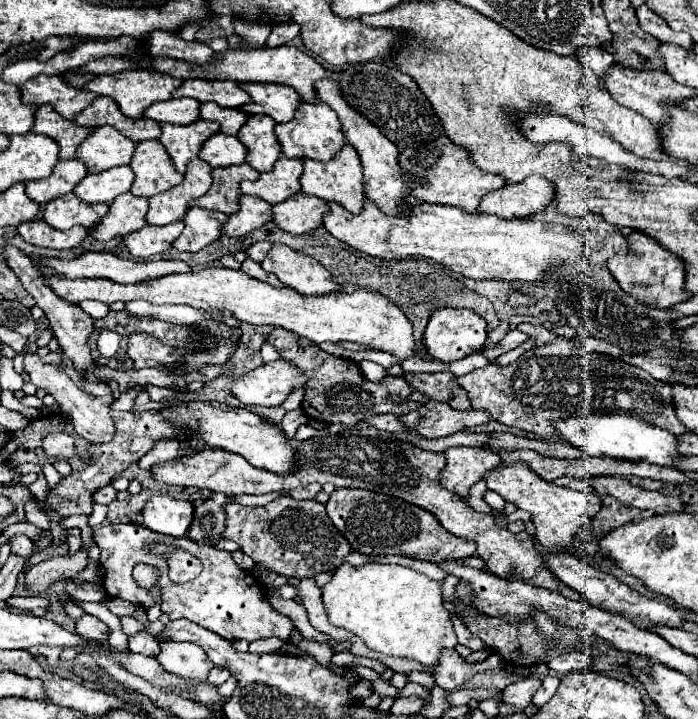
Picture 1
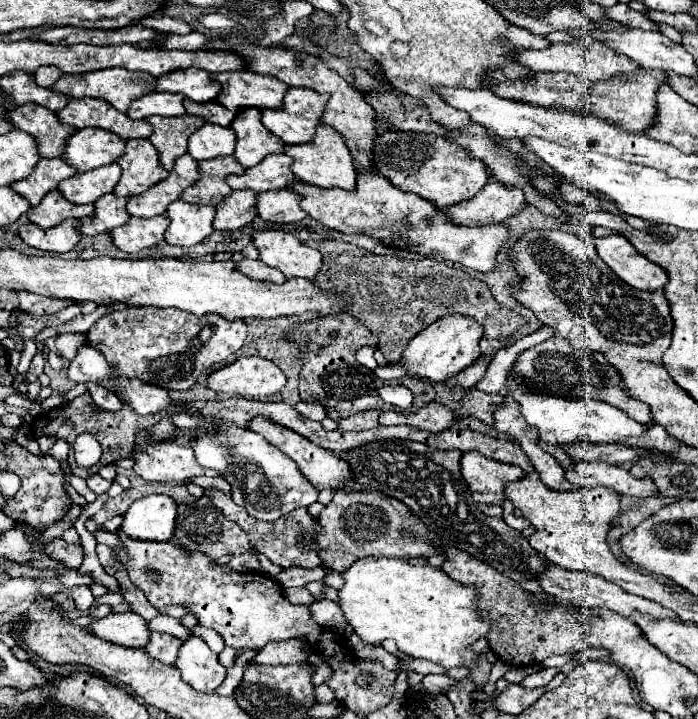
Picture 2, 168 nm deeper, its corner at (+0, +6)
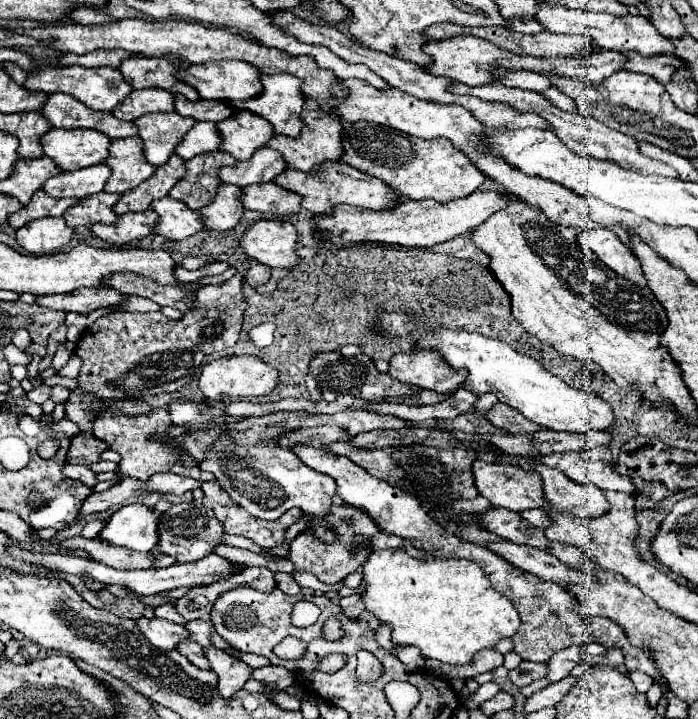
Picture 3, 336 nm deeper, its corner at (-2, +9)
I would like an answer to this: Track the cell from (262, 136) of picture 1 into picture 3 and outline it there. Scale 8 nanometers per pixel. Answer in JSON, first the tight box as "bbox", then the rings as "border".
{"bbox":[217,111,275,161],"border":[[[235,111],[227,121],[217,123],[223,137],[221,151],[227,151],[237,161],[247,161],[251,155],[265,147],[275,135],[273,125],[251,111]]]}

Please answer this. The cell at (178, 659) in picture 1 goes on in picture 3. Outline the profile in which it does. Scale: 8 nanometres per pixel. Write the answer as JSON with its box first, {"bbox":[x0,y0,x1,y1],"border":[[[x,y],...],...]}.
{"bbox":[207,647,251,697],"border":[[[207,647],[207,661],[211,671],[217,675],[217,689],[221,697],[233,697],[243,683],[251,677],[251,667],[245,665],[243,661],[237,661],[235,657],[227,655],[225,651],[217,647]]]}

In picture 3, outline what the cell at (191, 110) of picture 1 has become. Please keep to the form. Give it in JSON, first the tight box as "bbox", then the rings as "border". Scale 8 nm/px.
{"bbox":[113,89,175,121],"border":[[[139,89],[131,91],[121,105],[113,111],[117,119],[135,121],[137,117],[145,113],[169,113],[175,111],[175,99],[173,93],[163,93],[163,89]]]}

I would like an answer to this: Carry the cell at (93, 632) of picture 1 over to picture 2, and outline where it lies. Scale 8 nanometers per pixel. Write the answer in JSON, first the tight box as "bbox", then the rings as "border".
{"bbox":[89,612,151,648],"border":[[[133,612],[109,614],[109,616],[89,624],[89,630],[99,638],[117,642],[121,646],[131,646],[131,648],[147,646],[149,636],[151,636],[147,620]]]}

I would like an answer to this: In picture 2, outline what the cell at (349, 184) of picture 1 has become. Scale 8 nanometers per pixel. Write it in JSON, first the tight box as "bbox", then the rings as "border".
{"bbox":[283,124,357,190],"border":[[[319,124],[317,126],[317,132],[315,132],[315,138],[311,142],[305,142],[305,144],[297,144],[297,146],[291,146],[291,144],[285,144],[283,146],[283,154],[287,156],[293,156],[293,164],[291,164],[291,170],[293,174],[307,182],[307,184],[313,184],[313,186],[321,186],[321,188],[345,188],[345,190],[353,190],[355,188],[355,178],[357,178],[357,172],[353,168],[353,158],[351,158],[351,152],[347,150],[345,142],[341,140],[341,134],[333,128],[329,128],[327,124]]]}

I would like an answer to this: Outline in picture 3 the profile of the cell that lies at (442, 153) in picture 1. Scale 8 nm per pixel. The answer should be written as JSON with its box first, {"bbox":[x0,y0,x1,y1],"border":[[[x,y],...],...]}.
{"bbox":[341,121,485,201],"border":[[[359,121],[359,123],[345,123],[343,125],[343,147],[345,147],[345,153],[341,157],[343,163],[349,163],[349,165],[373,175],[373,177],[379,177],[393,191],[397,191],[399,195],[409,197],[409,199],[453,201],[453,199],[461,199],[461,197],[471,195],[485,181],[485,175],[481,171],[477,171],[475,165],[471,165],[471,161],[461,151],[457,151],[453,147],[453,143],[449,139],[445,139],[445,137],[427,141],[427,139],[411,137],[407,133],[399,133],[395,129],[387,129],[383,125]]]}

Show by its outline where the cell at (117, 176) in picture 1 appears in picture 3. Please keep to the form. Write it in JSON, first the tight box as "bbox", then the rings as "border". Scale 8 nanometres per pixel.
{"bbox":[43,163,111,199],"border":[[[105,163],[77,169],[77,171],[63,171],[55,177],[51,177],[43,185],[43,191],[57,199],[61,199],[61,197],[85,199],[93,193],[103,191],[109,175],[111,175],[111,169]]]}

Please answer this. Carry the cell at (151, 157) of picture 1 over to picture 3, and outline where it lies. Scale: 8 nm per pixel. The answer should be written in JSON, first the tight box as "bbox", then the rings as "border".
{"bbox":[105,135,157,195],"border":[[[139,135],[131,139],[113,139],[105,163],[113,171],[105,185],[105,191],[119,195],[129,189],[135,189],[157,169],[155,165],[145,161],[143,141]]]}

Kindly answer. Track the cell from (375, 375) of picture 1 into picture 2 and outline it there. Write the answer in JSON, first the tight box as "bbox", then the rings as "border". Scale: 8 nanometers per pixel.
{"bbox":[375,316,481,382],"border":[[[443,316],[441,320],[433,322],[429,328],[419,332],[409,342],[399,362],[377,366],[375,374],[381,380],[413,376],[413,378],[427,378],[431,382],[445,382],[447,378],[463,372],[467,366],[471,366],[481,356],[479,340],[481,340],[479,324],[473,324],[473,320],[469,320],[467,316]]]}

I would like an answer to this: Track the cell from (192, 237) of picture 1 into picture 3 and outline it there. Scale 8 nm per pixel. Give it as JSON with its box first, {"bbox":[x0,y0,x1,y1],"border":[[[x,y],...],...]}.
{"bbox":[151,197,205,241],"border":[[[163,197],[155,203],[151,203],[151,209],[155,213],[159,213],[159,217],[161,217],[157,223],[157,233],[161,233],[165,239],[181,241],[181,239],[197,235],[199,231],[205,229],[199,213],[189,209],[183,201]]]}

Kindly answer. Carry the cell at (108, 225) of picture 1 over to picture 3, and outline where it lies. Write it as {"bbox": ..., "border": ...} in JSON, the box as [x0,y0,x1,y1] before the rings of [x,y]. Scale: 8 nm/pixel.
{"bbox":[63,193,121,227],"border":[[[95,193],[83,201],[79,201],[77,205],[73,205],[71,209],[67,209],[67,213],[63,215],[69,227],[79,227],[79,225],[95,225],[95,223],[115,223],[117,221],[117,213],[113,211],[115,203],[119,201],[121,195],[117,193]]]}

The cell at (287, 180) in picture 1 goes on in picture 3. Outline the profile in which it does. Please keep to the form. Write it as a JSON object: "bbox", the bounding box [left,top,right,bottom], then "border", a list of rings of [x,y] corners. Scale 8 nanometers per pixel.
{"bbox":[219,147,287,187],"border":[[[261,147],[249,161],[235,167],[221,167],[219,177],[223,183],[233,183],[239,187],[249,187],[257,183],[273,181],[287,169],[287,161],[271,147]]]}

